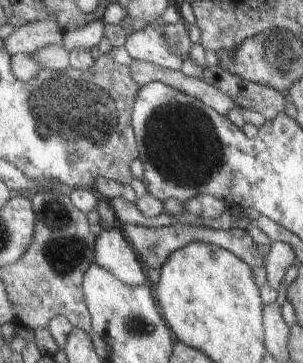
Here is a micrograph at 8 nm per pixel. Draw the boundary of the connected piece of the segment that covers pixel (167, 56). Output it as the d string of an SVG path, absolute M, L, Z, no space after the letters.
M159 20L130 34L123 46L132 59L179 71L193 44L188 27L182 20L176 24L165 24Z

